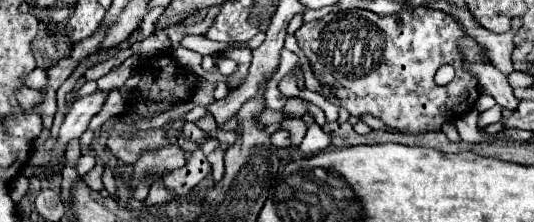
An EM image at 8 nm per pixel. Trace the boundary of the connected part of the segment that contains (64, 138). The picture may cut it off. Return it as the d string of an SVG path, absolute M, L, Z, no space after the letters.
M97 91L97 93L93 93L93 95L79 97L77 101L73 101L71 109L67 111L67 115L65 115L65 119L63 119L63 123L61 123L59 135L57 135L57 139L55 139L55 147L49 151L49 163L47 163L47 165L59 163L59 161L61 161L61 155L65 153L67 143L73 141L73 139L79 139L79 137L85 133L85 129L87 129L91 117L97 115L99 109L103 107L105 97L107 97L105 93Z

